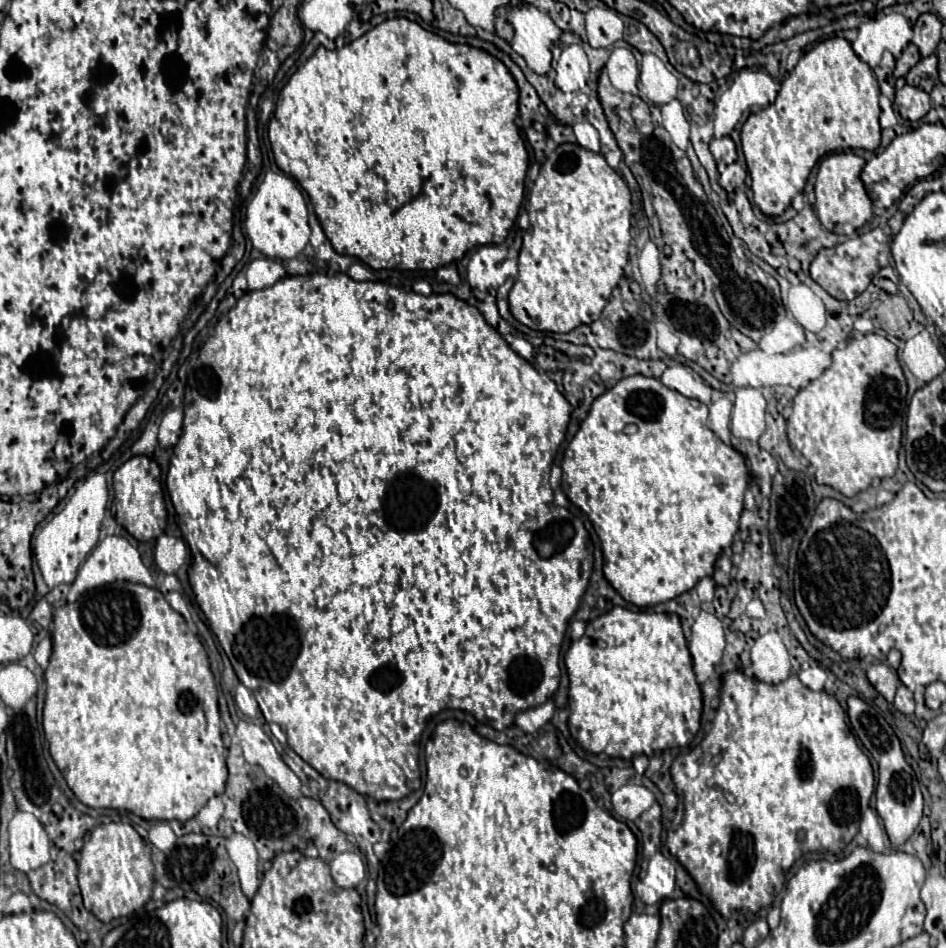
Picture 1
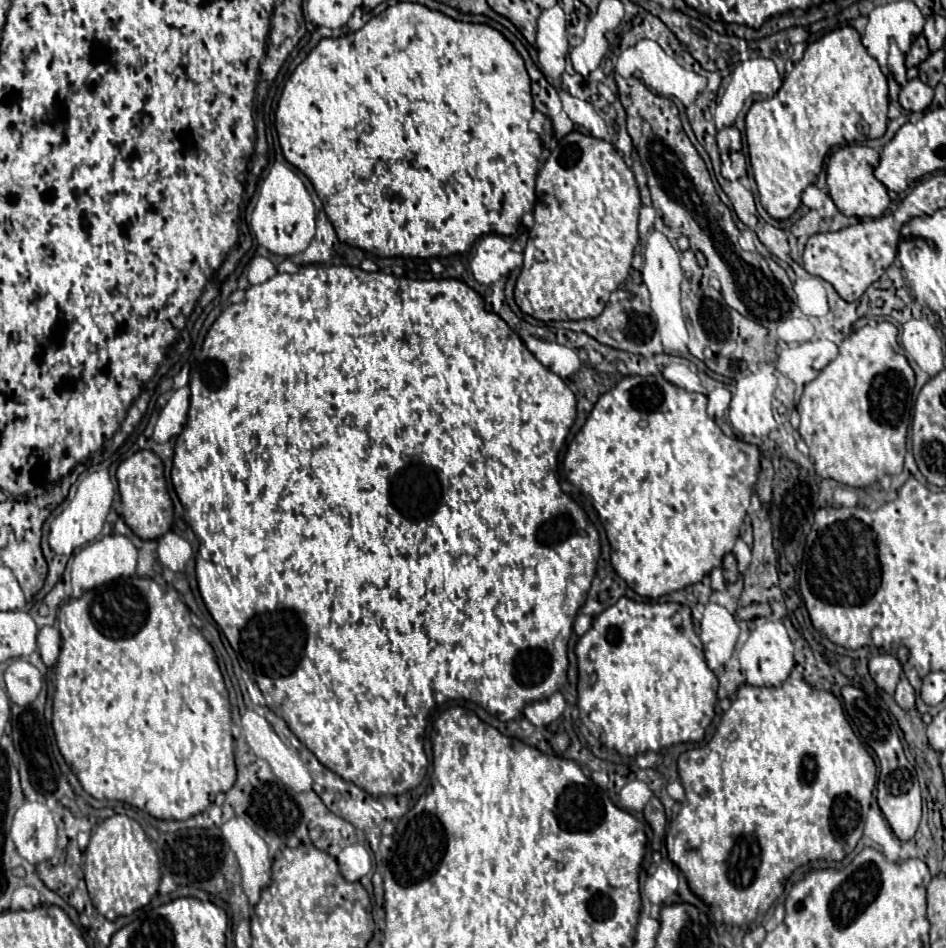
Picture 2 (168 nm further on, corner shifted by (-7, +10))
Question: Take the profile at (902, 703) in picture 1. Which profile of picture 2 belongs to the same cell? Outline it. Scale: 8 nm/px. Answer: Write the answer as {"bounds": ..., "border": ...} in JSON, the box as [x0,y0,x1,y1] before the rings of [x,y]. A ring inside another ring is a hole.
{"bounds":[894,677,916,711],"border":[[[906,677],[900,679],[900,683],[898,683],[898,687],[896,687],[894,699],[896,699],[896,703],[898,703],[902,709],[906,709],[906,711],[908,711],[908,709],[914,709],[914,699],[916,699],[916,695],[914,695],[914,689],[912,689],[912,685],[908,683]]]}

